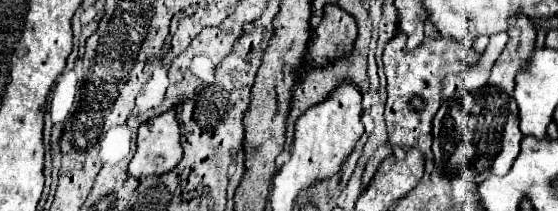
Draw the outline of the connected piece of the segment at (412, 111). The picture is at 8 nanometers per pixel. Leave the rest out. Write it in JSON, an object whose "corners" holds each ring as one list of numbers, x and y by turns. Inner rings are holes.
{"corners":[[396,32,396,36,386,44,382,62,384,62,384,74,388,80,386,92,386,110,384,120,388,126,388,142,392,146,416,146,420,134,430,134,430,122,434,114,438,112,444,96,442,96,442,78,448,74,458,74,468,68,472,68,482,58,480,52,466,50,462,42,450,38,450,36,436,36,426,38,418,48,408,50,406,48,406,34]]}

